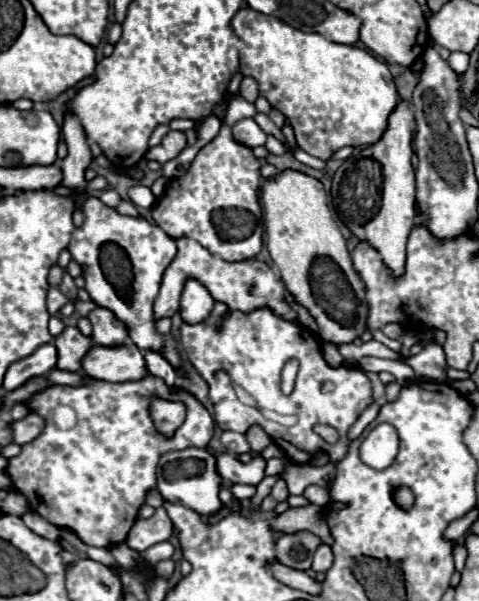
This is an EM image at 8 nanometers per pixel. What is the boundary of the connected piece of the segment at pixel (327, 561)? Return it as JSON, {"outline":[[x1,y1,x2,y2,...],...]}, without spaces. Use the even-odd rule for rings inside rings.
{"outline":[[321,545,313,557,313,571,327,571,333,565,333,551,329,545]]}

